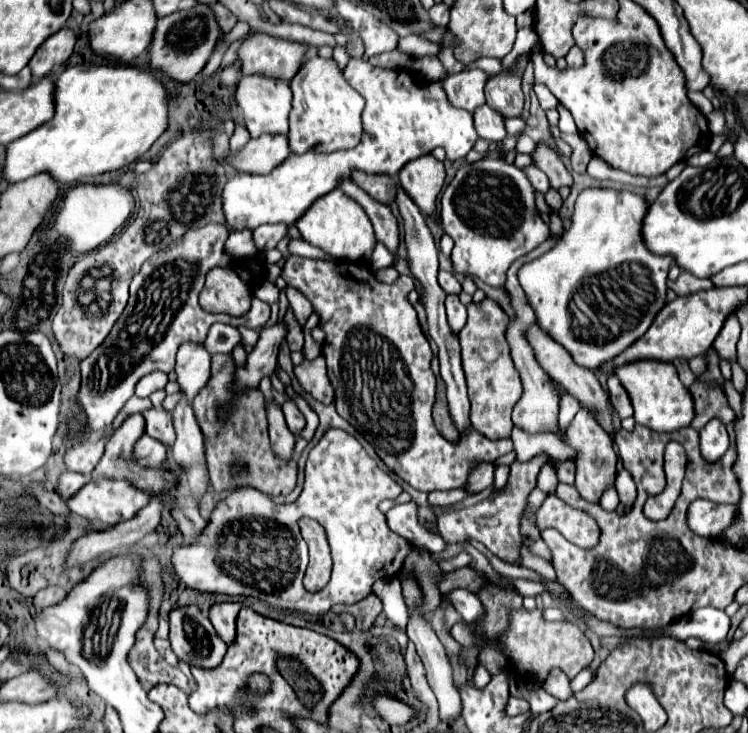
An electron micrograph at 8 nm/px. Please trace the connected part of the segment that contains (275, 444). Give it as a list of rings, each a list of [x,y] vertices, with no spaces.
[[[270,403],[266,411],[268,411],[268,423],[270,423],[272,451],[282,461],[290,461],[292,459],[292,449],[294,449],[294,443],[296,443],[296,437],[288,431],[288,427],[284,423],[284,415],[282,415],[280,405]]]

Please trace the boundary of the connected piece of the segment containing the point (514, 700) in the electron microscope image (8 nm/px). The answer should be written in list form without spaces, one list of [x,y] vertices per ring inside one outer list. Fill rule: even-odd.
[[[510,697],[510,699],[508,699],[506,713],[508,713],[510,717],[514,717],[514,715],[520,715],[520,713],[526,713],[528,709],[530,709],[528,701],[524,701],[524,699],[518,699],[518,697]]]

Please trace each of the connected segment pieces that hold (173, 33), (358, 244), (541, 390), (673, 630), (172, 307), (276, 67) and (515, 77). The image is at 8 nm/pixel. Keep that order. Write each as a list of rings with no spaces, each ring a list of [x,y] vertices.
[[[206,3],[204,7],[200,5],[200,7],[166,15],[158,19],[158,27],[150,45],[150,69],[170,75],[180,83],[186,83],[206,67],[220,37],[222,37],[222,31],[216,21],[216,15]]]
[[[342,189],[330,191],[324,199],[316,201],[298,221],[296,227],[300,229],[302,237],[326,253],[334,255],[336,259],[342,261],[366,261],[370,259],[374,247],[376,247],[376,237],[374,237],[374,227],[366,215],[366,211],[352,199],[348,197]]]
[[[548,239],[544,241],[540,247],[536,247],[534,251],[530,251],[528,255],[516,259],[512,263],[512,267],[508,269],[508,281],[506,281],[506,291],[512,295],[512,307],[516,307],[516,319],[510,321],[510,329],[508,329],[508,341],[512,343],[512,359],[524,379],[524,395],[520,399],[520,403],[516,403],[514,411],[512,411],[512,421],[518,429],[526,431],[526,433],[554,433],[554,435],[560,435],[560,429],[558,429],[558,399],[556,399],[556,389],[552,387],[552,383],[548,383],[548,373],[536,363],[536,357],[532,355],[532,347],[528,347],[528,343],[524,341],[524,327],[532,321],[536,321],[536,315],[534,315],[534,309],[532,305],[528,303],[526,299],[526,293],[524,289],[520,287],[520,281],[518,281],[518,269],[528,263],[528,261],[534,261],[538,259],[540,255],[544,255],[550,247],[556,245],[556,239]]]
[[[705,607],[700,608],[700,611],[694,611],[690,619],[675,621],[665,626],[662,631],[682,641],[686,641],[688,637],[698,637],[708,645],[716,645],[726,639],[728,629],[730,629],[730,619],[724,611]]]
[[[208,223],[200,229],[192,229],[184,237],[172,241],[164,251],[152,255],[134,275],[130,283],[130,299],[124,313],[114,323],[104,343],[80,361],[82,387],[78,393],[78,405],[82,407],[80,417],[86,419],[82,423],[88,429],[100,433],[106,431],[124,403],[134,395],[136,383],[152,371],[170,373],[176,365],[178,347],[188,341],[204,345],[208,329],[216,321],[250,329],[260,329],[266,325],[266,321],[270,319],[270,305],[256,297],[252,297],[250,311],[240,317],[230,317],[224,313],[212,315],[202,311],[202,307],[198,305],[198,295],[202,291],[206,273],[214,267],[234,269],[248,287],[256,287],[266,281],[264,263],[258,257],[234,261],[226,253],[224,243],[228,239],[228,233],[228,227],[220,223]]]
[[[256,35],[240,47],[242,75],[264,75],[268,79],[282,79],[290,83],[304,63],[308,45],[270,37]]]
[[[528,55],[518,57],[518,65],[512,71],[502,71],[488,79],[486,83],[486,105],[498,111],[504,119],[508,117],[520,117],[524,95],[520,89],[520,79],[524,73],[524,67],[528,63]]]

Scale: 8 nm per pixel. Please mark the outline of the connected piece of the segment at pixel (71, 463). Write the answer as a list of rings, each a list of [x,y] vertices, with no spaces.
[[[98,439],[96,443],[92,445],[76,445],[72,449],[66,451],[64,455],[64,463],[70,471],[76,471],[76,473],[82,473],[82,475],[90,475],[96,467],[96,463],[100,461],[100,455],[104,453],[104,445],[106,441],[104,439]]]

